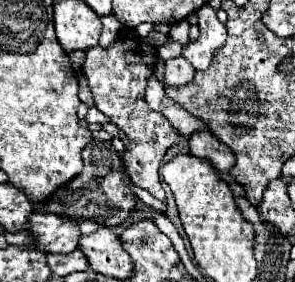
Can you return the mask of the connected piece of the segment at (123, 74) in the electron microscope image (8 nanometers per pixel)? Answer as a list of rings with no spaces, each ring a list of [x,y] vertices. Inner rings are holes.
[[[139,36],[119,38],[109,48],[89,48],[83,64],[83,74],[89,80],[89,88],[93,92],[97,110],[109,116],[129,138],[129,148],[123,152],[123,162],[129,178],[135,186],[147,190],[159,200],[165,200],[165,190],[159,182],[157,170],[165,152],[177,142],[179,134],[171,128],[169,120],[161,112],[151,110],[145,102],[147,78],[153,74],[157,62],[155,52],[157,50]]]

